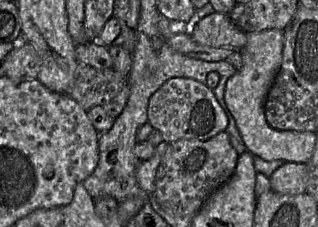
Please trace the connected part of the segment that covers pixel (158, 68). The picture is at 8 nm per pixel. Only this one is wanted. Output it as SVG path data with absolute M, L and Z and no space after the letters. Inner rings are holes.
M138 29L138 41L132 53L132 66L127 77L130 94L122 112L115 118L112 127L99 136L99 159L93 172L83 181L84 187L95 200L104 196L114 198L118 203L129 197L142 196L145 193L138 185L135 171L140 160L134 153L136 134L139 128L148 122L148 104L150 97L171 78L191 78L200 83L206 83L208 73L217 72L226 81L233 76L236 69L227 61L203 61L188 57L174 49L162 35L162 44Z

